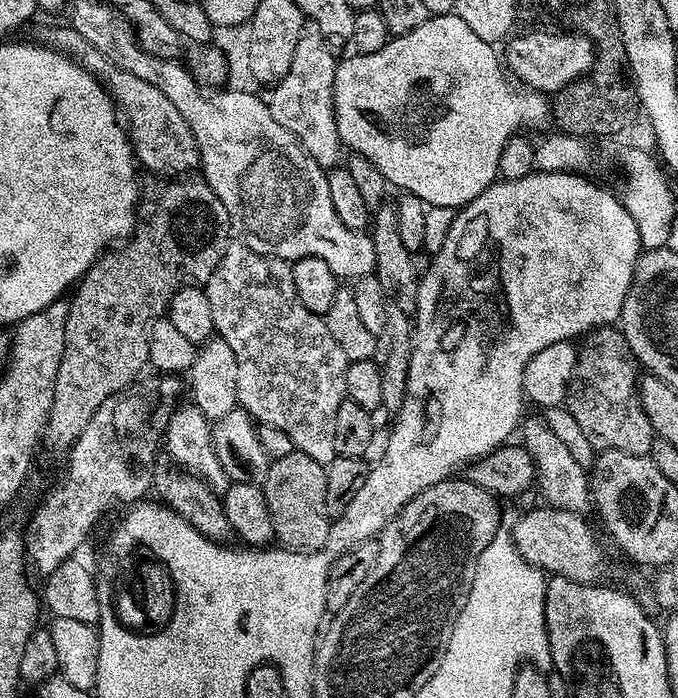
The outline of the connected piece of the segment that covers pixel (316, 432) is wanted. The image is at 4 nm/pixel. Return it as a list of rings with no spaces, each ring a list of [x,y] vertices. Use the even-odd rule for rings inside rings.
[[[243,242],[229,243],[228,249],[224,252],[223,258],[218,262],[214,274],[209,278],[206,291],[210,298],[210,310],[214,313],[214,324],[216,332],[230,345],[230,350],[234,350],[234,358],[238,358],[238,398],[237,405],[245,408],[251,414],[252,419],[260,424],[278,426],[278,430],[286,430],[292,439],[292,447],[297,452],[306,454],[314,458],[314,462],[327,465],[334,462],[336,455],[336,435],[334,434],[334,424],[338,422],[338,406],[346,399],[346,370],[349,360],[346,354],[342,354],[342,349],[338,347],[338,342],[334,342],[334,337],[330,335],[330,330],[326,330],[326,322],[323,316],[314,314],[302,306],[302,298],[298,298],[298,290],[294,286],[294,274],[292,264],[287,260],[279,260],[276,256],[263,256]]]

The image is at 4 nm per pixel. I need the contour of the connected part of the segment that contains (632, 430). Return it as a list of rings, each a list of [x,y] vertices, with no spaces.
[[[605,326],[587,333],[582,343],[576,357],[576,373],[568,384],[566,401],[566,409],[573,422],[595,450],[618,450],[635,456],[648,456],[652,451],[654,433],[640,401],[636,376],[638,361],[629,352],[623,332]]]

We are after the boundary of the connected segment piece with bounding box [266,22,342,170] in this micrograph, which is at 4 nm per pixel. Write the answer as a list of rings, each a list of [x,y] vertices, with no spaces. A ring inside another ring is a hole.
[[[305,23],[302,34],[298,34],[298,46],[294,46],[294,58],[290,62],[290,71],[286,78],[279,80],[271,89],[272,97],[267,97],[266,103],[274,119],[318,162],[321,168],[327,170],[339,165],[342,145],[338,126],[334,118],[334,74],[338,56],[328,47],[326,38],[318,26]]]

